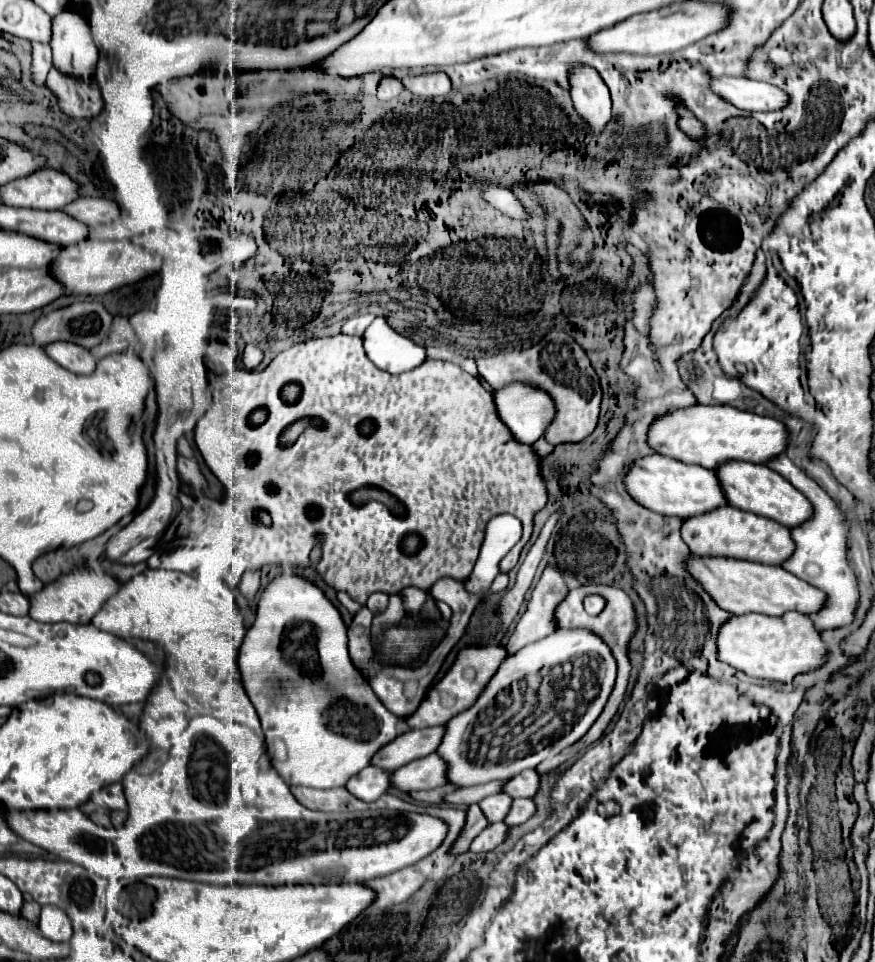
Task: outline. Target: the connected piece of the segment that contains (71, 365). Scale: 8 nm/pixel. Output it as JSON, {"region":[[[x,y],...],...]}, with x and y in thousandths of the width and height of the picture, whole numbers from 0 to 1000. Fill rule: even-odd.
{"region":[[[59,356],[50,364],[71,383],[75,383],[85,389],[105,389],[112,380],[112,374],[105,372],[103,364],[98,364],[89,358],[82,358],[82,356]]]}

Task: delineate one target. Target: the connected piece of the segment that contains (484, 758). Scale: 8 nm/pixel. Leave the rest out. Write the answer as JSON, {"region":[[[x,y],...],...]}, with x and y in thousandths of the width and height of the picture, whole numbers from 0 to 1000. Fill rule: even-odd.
{"region":[[[670,653],[649,657],[635,655],[622,665],[608,667],[599,676],[581,682],[544,732],[510,753],[510,763],[501,778],[501,784],[512,792],[512,811],[523,817],[542,817],[560,811],[585,809],[597,800],[613,798],[619,790],[635,786],[645,778],[661,771],[681,751],[690,738],[690,732],[695,730],[702,707],[704,684],[699,682],[699,676],[695,669],[690,669],[690,665],[686,665],[686,661],[670,657]],[[635,690],[640,690],[645,699],[640,701],[640,719],[633,721],[631,751],[619,757],[615,765],[587,765],[581,753],[590,742],[597,740],[597,734],[601,730],[601,705],[622,694],[633,694]],[[672,709],[679,713],[663,715],[663,711]]]}

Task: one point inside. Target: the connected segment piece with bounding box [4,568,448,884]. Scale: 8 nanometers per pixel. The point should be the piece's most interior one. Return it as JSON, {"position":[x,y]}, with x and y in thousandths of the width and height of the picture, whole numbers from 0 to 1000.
{"position":[214,853]}

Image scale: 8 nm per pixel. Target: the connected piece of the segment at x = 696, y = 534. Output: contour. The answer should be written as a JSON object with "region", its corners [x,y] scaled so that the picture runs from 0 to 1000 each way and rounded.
{"region":[[[837,526],[782,541],[779,559],[786,565],[789,574],[795,578],[837,578],[841,582],[869,584],[880,588],[894,588],[896,582],[901,582],[901,578],[905,578],[905,574],[910,572],[901,549],[880,538],[864,536]]]}

